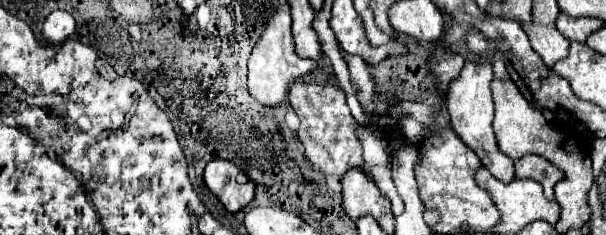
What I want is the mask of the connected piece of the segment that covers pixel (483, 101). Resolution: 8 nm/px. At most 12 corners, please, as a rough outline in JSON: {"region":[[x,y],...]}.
{"region":[[467,60],[447,108],[457,136],[497,180],[515,178],[493,134],[491,62]]}

